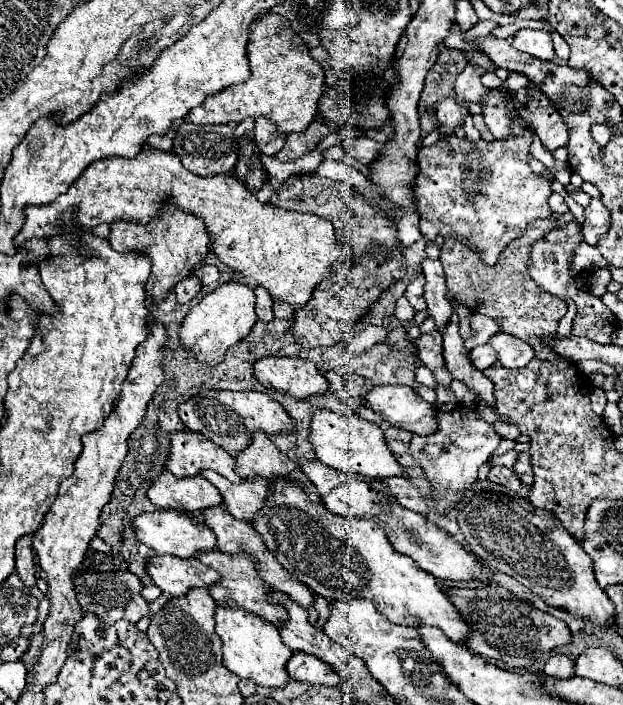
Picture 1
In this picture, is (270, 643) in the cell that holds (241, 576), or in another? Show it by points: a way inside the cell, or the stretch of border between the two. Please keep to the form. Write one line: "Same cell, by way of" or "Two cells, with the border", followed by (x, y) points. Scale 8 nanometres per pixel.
Two cells, with the border (217, 604), (243, 608), (248, 610), (248, 612), (253, 612), (269, 620), (277, 627)

